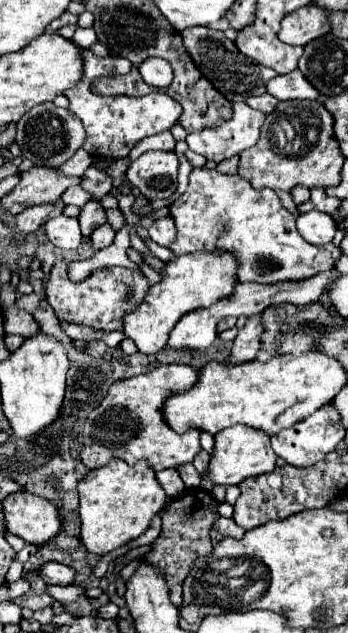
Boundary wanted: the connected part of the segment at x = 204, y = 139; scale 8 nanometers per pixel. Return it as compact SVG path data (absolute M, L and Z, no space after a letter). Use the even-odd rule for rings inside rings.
M232 103L232 117L228 123L190 133L186 137L188 149L214 163L230 159L258 141L264 117L262 111L256 111L246 103Z

